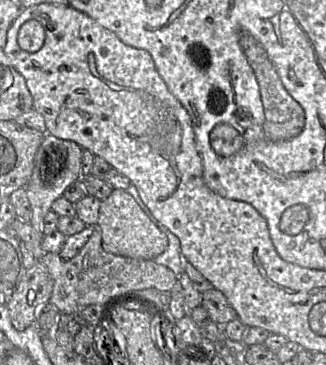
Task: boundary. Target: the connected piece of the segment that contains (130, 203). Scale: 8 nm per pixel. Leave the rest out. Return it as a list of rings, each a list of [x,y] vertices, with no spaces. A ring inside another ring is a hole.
[[[113,189],[106,199],[101,200],[99,217],[95,227],[101,231],[103,249],[115,255],[153,260],[162,254],[168,246],[165,234],[124,189]]]

